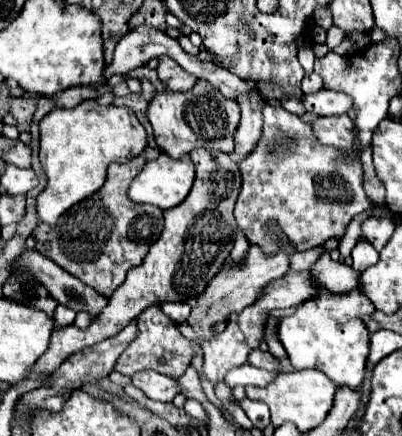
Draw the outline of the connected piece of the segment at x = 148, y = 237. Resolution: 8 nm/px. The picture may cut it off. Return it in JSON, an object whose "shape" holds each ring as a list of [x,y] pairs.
{"shape":[[[135,157],[129,163],[111,163],[105,185],[65,211],[55,225],[39,223],[33,229],[35,249],[55,261],[73,277],[81,279],[101,295],[111,297],[111,293],[125,281],[131,267],[143,263],[153,241],[159,239],[163,231],[163,211],[155,205],[133,203],[127,197],[127,189],[135,175],[143,169],[145,157]]]}

